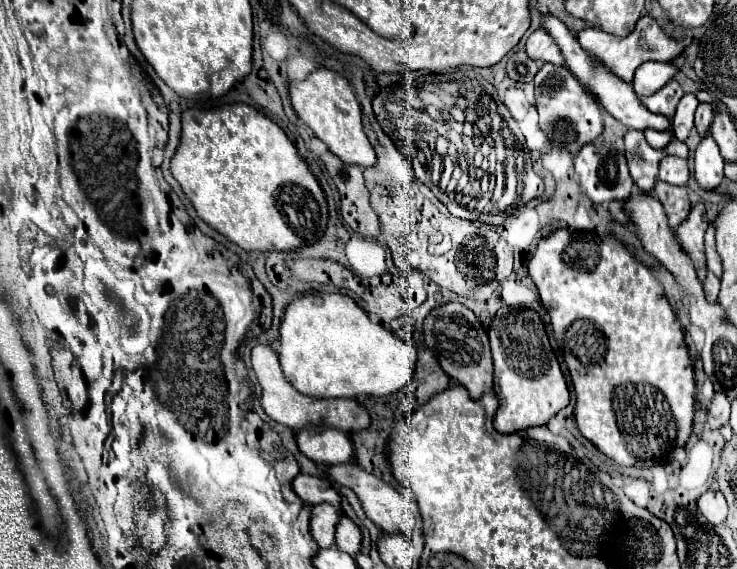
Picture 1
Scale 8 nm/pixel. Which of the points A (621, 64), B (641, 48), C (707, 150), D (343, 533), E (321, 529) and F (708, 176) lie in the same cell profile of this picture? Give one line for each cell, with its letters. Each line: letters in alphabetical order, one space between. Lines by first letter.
A B
C F
D
E

